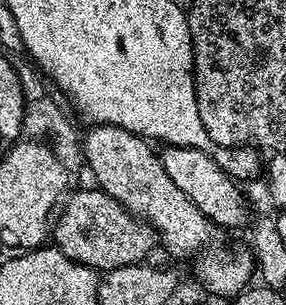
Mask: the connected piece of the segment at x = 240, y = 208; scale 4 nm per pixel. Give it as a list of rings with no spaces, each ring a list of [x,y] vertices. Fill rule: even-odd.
[[[166,146],[160,152],[163,169],[167,169],[167,177],[187,193],[187,197],[202,211],[208,219],[212,219],[218,228],[241,227],[250,218],[249,207],[243,191],[237,188],[237,179],[229,175],[217,163],[208,150],[200,147]],[[246,203],[246,204],[245,204]],[[249,215],[249,216],[248,216]]]

